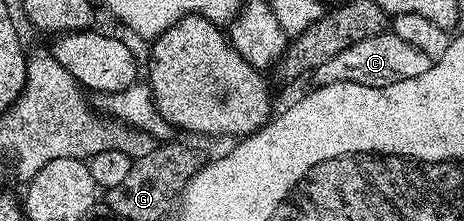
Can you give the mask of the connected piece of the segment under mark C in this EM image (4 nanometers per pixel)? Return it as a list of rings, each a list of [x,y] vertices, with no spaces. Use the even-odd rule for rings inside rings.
[[[392,30],[380,32],[375,38],[363,38],[363,42],[355,42],[355,46],[347,46],[340,54],[335,54],[323,66],[319,66],[311,74],[314,85],[338,84],[339,82],[355,82],[359,86],[382,88],[395,82],[404,82],[407,78],[419,78],[419,74],[427,74],[430,60],[423,50],[415,50],[415,46],[403,42]]]

